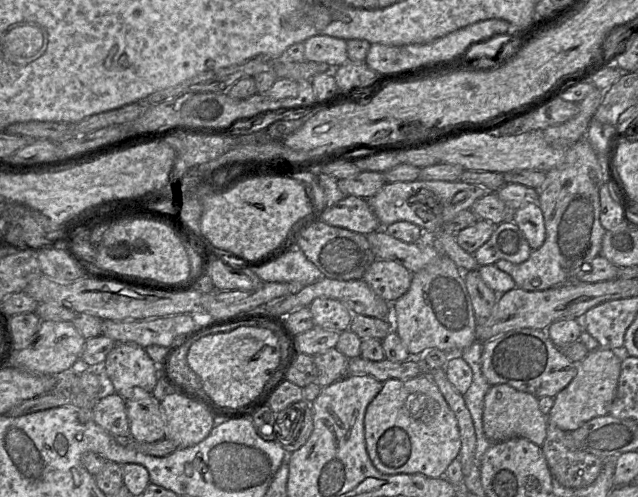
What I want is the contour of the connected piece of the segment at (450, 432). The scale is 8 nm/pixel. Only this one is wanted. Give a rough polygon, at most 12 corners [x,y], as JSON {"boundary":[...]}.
{"boundary":[[426,375],[391,378],[368,404],[384,474],[444,477],[458,421]]}

